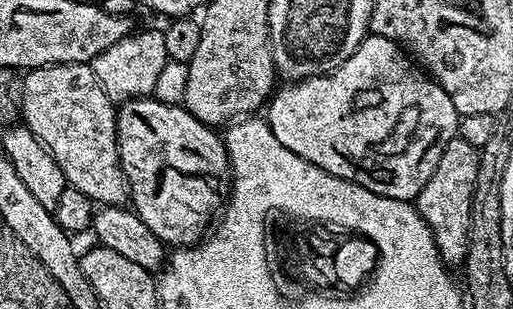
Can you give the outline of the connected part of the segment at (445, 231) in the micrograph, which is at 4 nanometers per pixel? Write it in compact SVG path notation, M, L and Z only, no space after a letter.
M456 136L445 147L441 159L437 163L437 171L425 183L425 187L419 196L415 198L413 204L419 210L419 214L425 219L425 223L433 231L435 242L439 248L439 255L448 266L462 266L467 260L467 244L469 243L470 233L470 203L473 196L473 185L477 180L479 150L473 147L473 143L465 143L465 139Z

